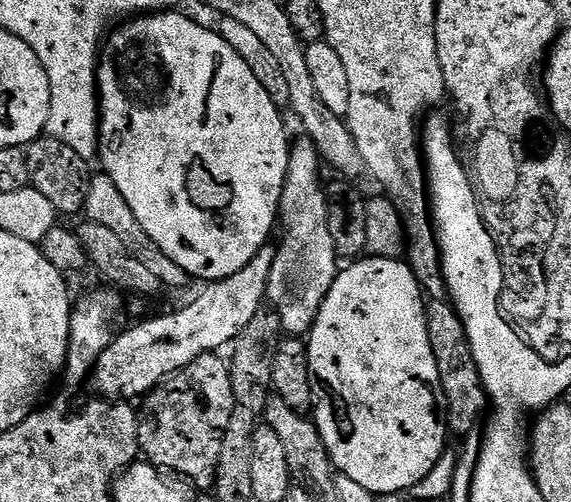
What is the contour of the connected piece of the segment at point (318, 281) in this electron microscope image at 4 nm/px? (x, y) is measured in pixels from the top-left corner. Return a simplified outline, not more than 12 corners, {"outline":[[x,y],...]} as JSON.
{"outline":[[291,144],[267,300],[303,338],[341,271],[321,157]]}

